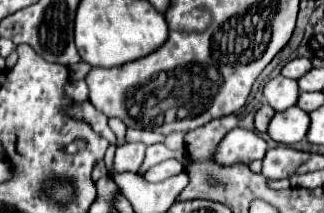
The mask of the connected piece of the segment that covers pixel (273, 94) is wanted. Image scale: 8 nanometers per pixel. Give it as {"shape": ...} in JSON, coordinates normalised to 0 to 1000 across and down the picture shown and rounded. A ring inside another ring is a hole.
{"shape":[[[849,357],[836,366],[824,394],[818,394],[818,423],[812,423],[830,498],[855,526],[867,516],[886,516],[898,498],[917,488],[923,469],[923,404],[917,404],[917,376],[898,376],[898,366],[880,366],[880,357]]]}

